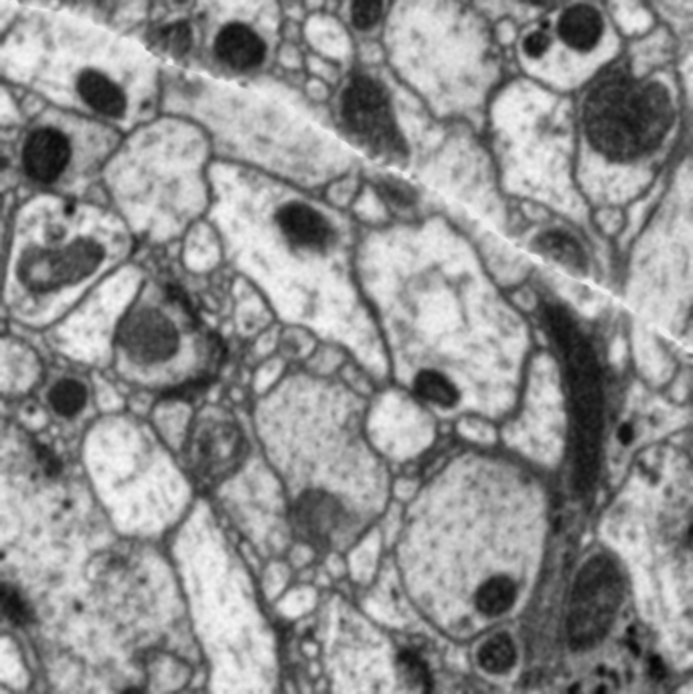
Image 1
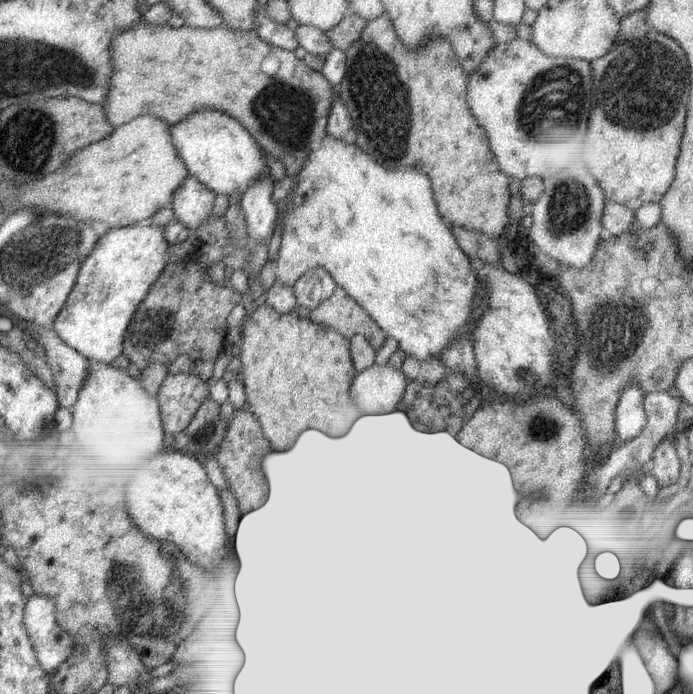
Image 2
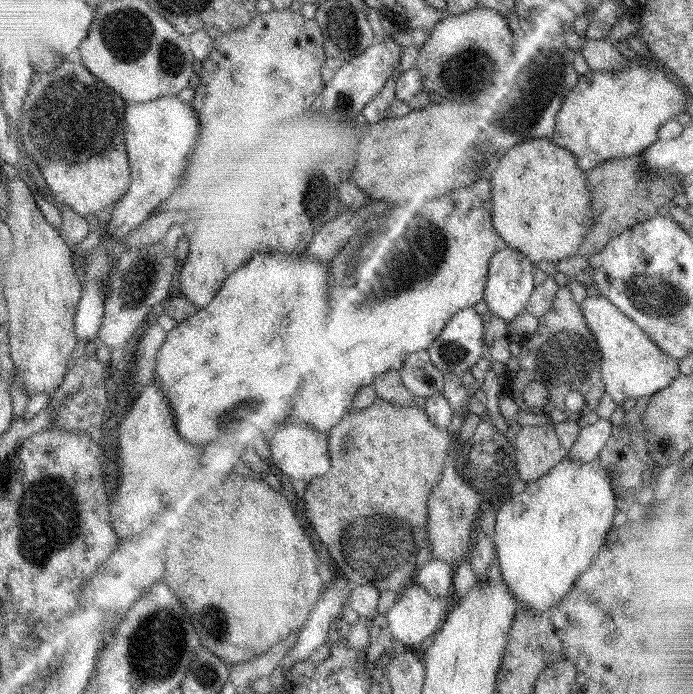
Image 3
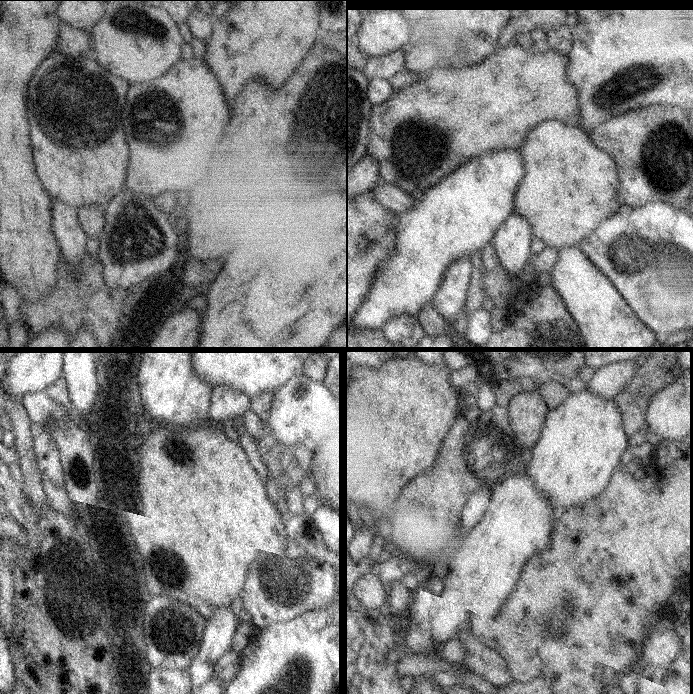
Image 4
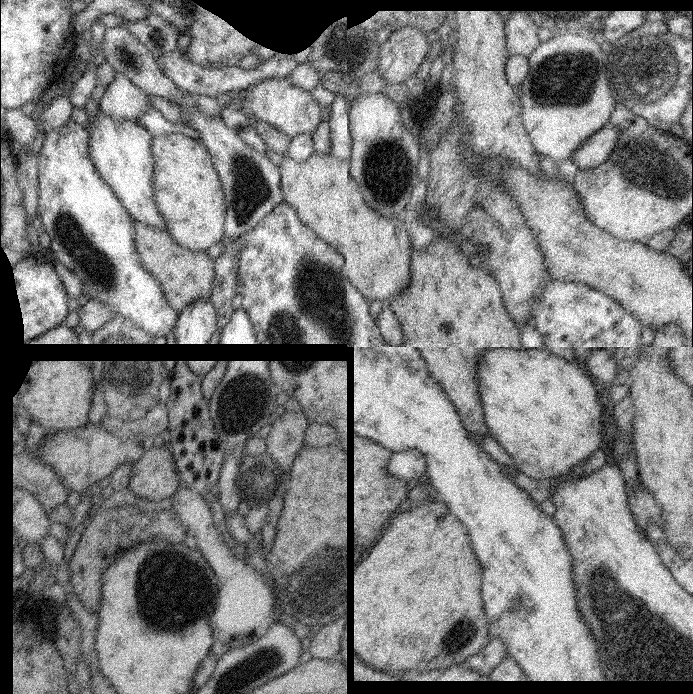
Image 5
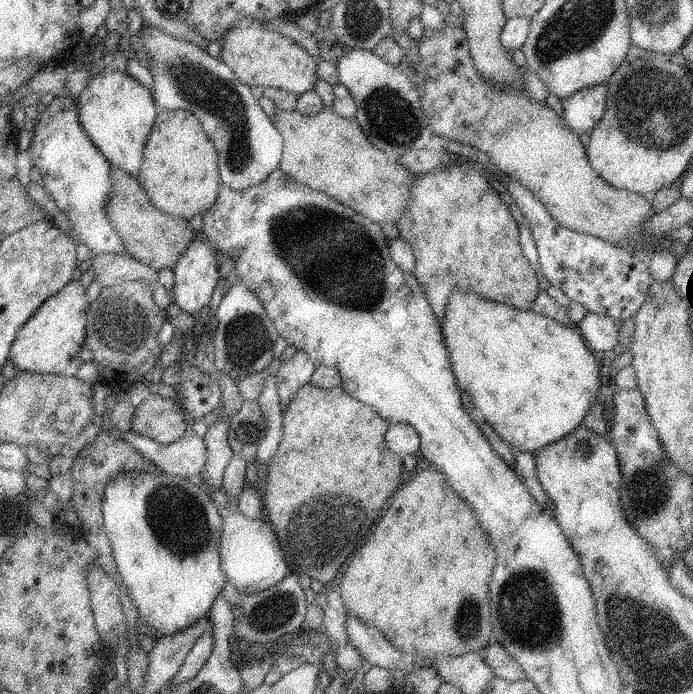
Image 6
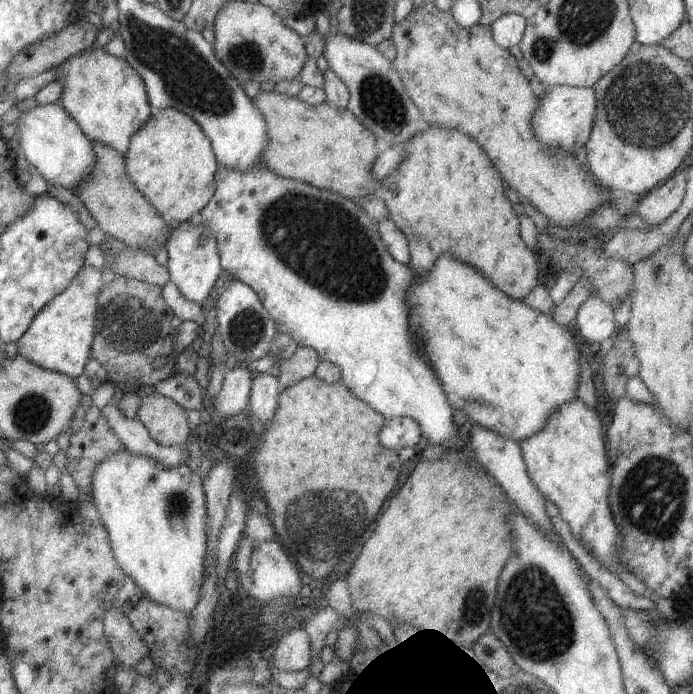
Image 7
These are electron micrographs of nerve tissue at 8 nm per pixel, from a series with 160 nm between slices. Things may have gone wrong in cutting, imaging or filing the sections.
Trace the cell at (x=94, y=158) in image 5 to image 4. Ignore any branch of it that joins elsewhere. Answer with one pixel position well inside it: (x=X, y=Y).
(x=638, y=43)

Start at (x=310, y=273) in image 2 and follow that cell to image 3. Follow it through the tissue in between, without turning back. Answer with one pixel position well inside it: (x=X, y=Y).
(x=421, y=378)

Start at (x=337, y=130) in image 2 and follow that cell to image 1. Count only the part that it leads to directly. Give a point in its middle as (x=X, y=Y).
(x=368, y=207)

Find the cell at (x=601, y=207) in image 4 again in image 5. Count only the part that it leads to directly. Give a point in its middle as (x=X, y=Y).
(x=189, y=194)

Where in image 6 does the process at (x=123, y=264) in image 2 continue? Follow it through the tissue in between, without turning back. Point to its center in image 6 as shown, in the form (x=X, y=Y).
(x=50, y=343)

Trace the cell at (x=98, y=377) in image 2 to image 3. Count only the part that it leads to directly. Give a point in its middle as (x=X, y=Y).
(x=546, y=536)

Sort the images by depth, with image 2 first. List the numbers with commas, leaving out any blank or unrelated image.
2, 4, 1, 3, 7, 6, 5

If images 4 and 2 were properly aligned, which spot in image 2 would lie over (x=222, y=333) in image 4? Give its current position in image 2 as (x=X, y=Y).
(x=476, y=327)

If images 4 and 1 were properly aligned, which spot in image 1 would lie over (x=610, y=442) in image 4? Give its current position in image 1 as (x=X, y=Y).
(x=93, y=440)

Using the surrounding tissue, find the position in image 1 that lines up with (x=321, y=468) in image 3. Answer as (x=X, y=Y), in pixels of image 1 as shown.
(x=382, y=451)

